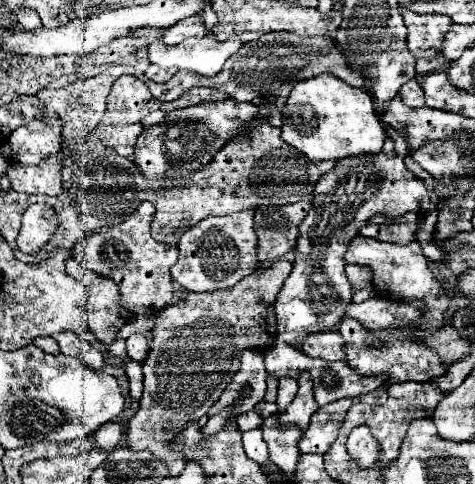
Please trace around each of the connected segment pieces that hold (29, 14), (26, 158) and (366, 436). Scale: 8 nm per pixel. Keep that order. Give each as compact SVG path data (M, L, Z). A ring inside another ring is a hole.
M30 8L18 10L18 12L16 12L16 18L18 18L18 22L20 22L26 30L36 30L36 28L42 28L40 16L38 16L34 10L30 10Z
M50 118L48 122L32 120L22 128L14 130L10 136L12 160L20 164L38 164L50 154L62 152L62 126L60 120Z
M358 426L350 432L348 446L360 468L370 468L378 460L378 444L366 426Z

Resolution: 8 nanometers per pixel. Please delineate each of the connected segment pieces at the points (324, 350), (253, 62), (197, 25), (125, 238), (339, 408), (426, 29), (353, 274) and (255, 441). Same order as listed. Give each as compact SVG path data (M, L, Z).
M318 332L312 336L304 338L302 352L312 358L322 358L322 360L346 360L344 354L346 340L342 338L340 332Z
M276 32L276 34L264 34L254 42L246 42L238 54L232 56L230 62L226 62L226 68L222 68L222 72L218 76L198 76L194 72L186 72L186 70L178 70L168 82L164 84L156 84L152 80L148 80L144 74L138 74L134 68L130 66L116 66L110 68L110 72L106 74L108 80L116 80L122 75L138 76L148 90L152 92L152 96L156 100L176 100L182 92L190 90L192 86L208 86L208 88L216 88L216 90L224 90L228 94L232 94L232 98L240 100L240 102L252 102L254 98L276 98L280 94L284 94L292 82L300 82L312 76L318 76L322 72L330 72L336 78L348 82L354 88L364 88L366 92L372 94L372 88L366 84L368 78L362 76L360 72L354 72L348 62L344 60L342 50L338 48L336 40L332 36L294 36L290 32Z
M190 16L190 18L180 20L178 24L174 24L174 28L168 28L168 30L164 32L162 40L164 40L166 44L178 44L178 42L182 42L184 38L192 38L192 36L202 38L202 36L206 36L206 34L208 34L208 30L206 30L206 26L204 26L202 16Z
M150 202L140 204L138 210L126 218L126 222L94 232L90 238L82 240L74 248L74 258L82 266L90 268L98 276L116 282L122 296L120 304L126 310L148 308L158 312L164 306L168 306L174 296L172 280L162 280L162 278L168 276L168 270L178 260L178 248L170 244L160 244L150 236L152 220L154 220L154 206Z
M378 390L370 392L370 394L364 394L364 396L358 396L358 398L342 398L342 400L336 400L332 404L328 404L328 406L322 406L312 416L308 430L298 440L298 450L302 454L324 454L330 448L330 444L336 440L348 408L356 402L366 402L366 404L376 402L376 404L380 404L380 398L376 400L376 394L378 394Z
M400 8L400 14L404 18L404 24L408 28L408 50L414 56L426 56L442 46L446 30L452 26L452 20L440 14L416 14L410 10Z
M348 264L346 266L346 276L348 276L348 280L350 280L354 290L362 290L362 288L370 288L372 286L372 270L368 266Z
M248 430L242 434L242 444L246 450L246 456L258 464L268 462L268 448L266 442L262 440L262 430Z

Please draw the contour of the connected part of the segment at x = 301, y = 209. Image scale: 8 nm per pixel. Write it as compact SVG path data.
M300 200L288 206L258 208L254 212L254 228L260 238L258 260L276 260L296 248L298 226L310 210L310 200Z

